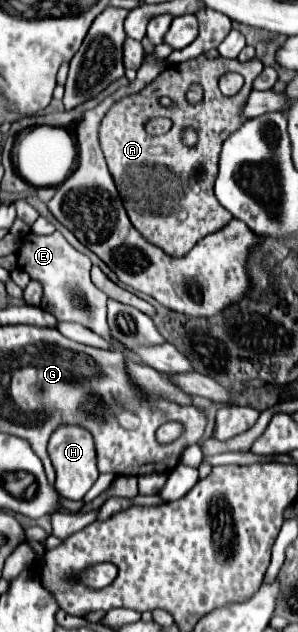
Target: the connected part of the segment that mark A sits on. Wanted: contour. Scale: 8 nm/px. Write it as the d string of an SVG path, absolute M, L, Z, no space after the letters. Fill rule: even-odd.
M216 50L204 52L194 60L172 64L140 94L118 100L100 124L100 146L130 222L148 242L174 258L186 256L198 240L222 230L232 220L232 214L222 208L214 196L218 160L224 140L248 120L242 108L252 90L252 82L262 68L264 66L258 58L242 64L238 60L222 58ZM228 72L244 76L242 90L232 98L222 96L218 88L220 76ZM192 84L200 84L204 90L204 98L198 104L186 100L186 92ZM162 96L172 98L174 106L164 108L160 104ZM152 118L170 118L172 128L168 134L148 134L146 124ZM186 128L192 128L198 134L196 146L182 144L182 132Z

